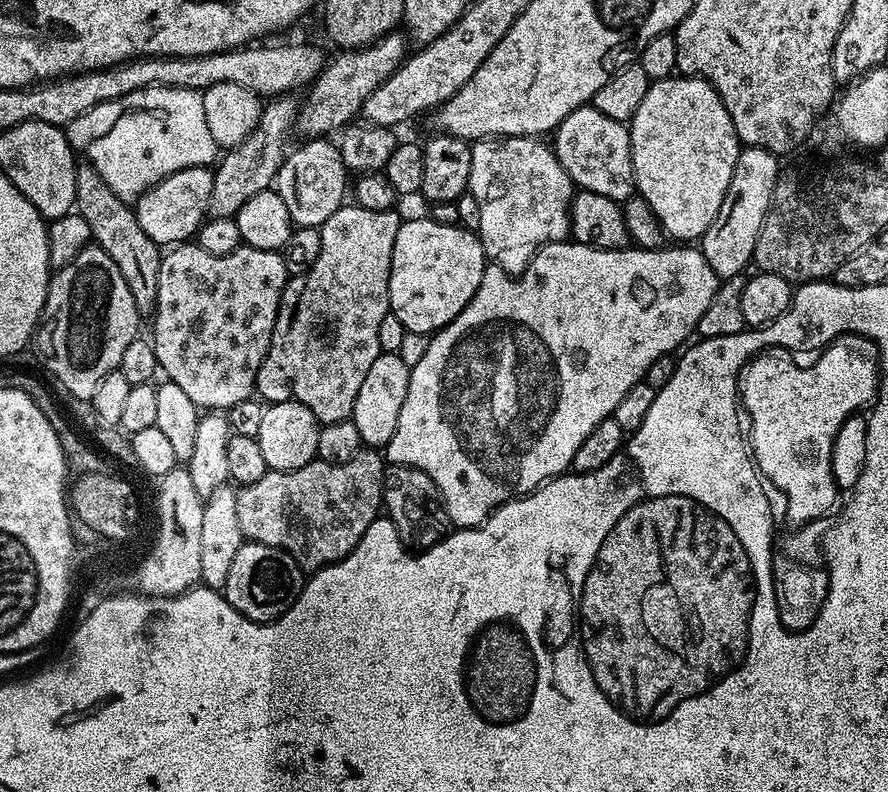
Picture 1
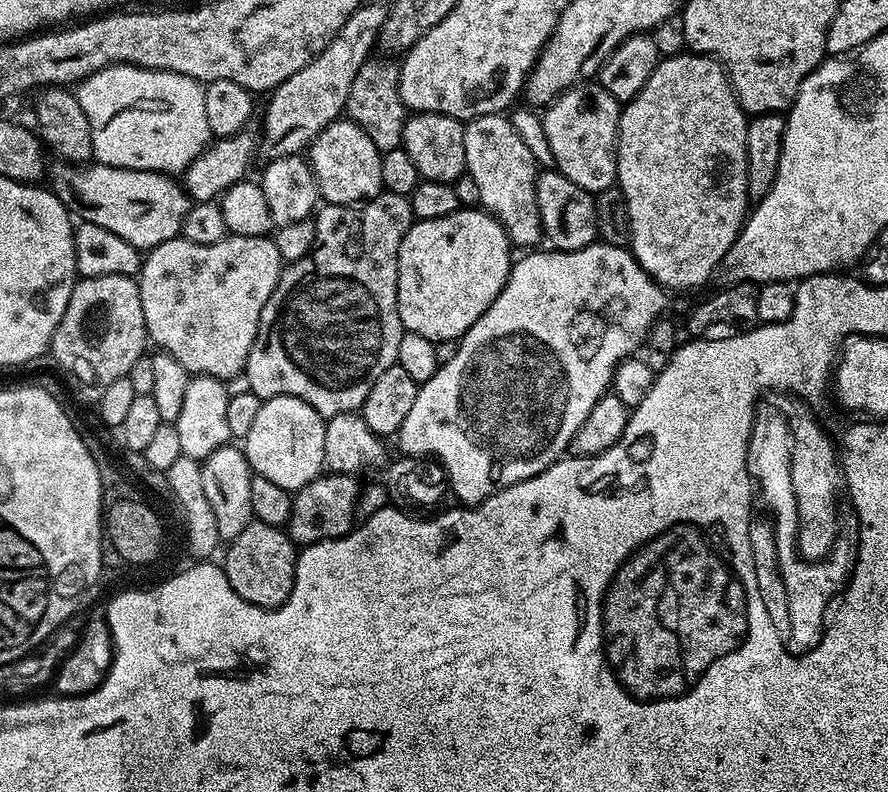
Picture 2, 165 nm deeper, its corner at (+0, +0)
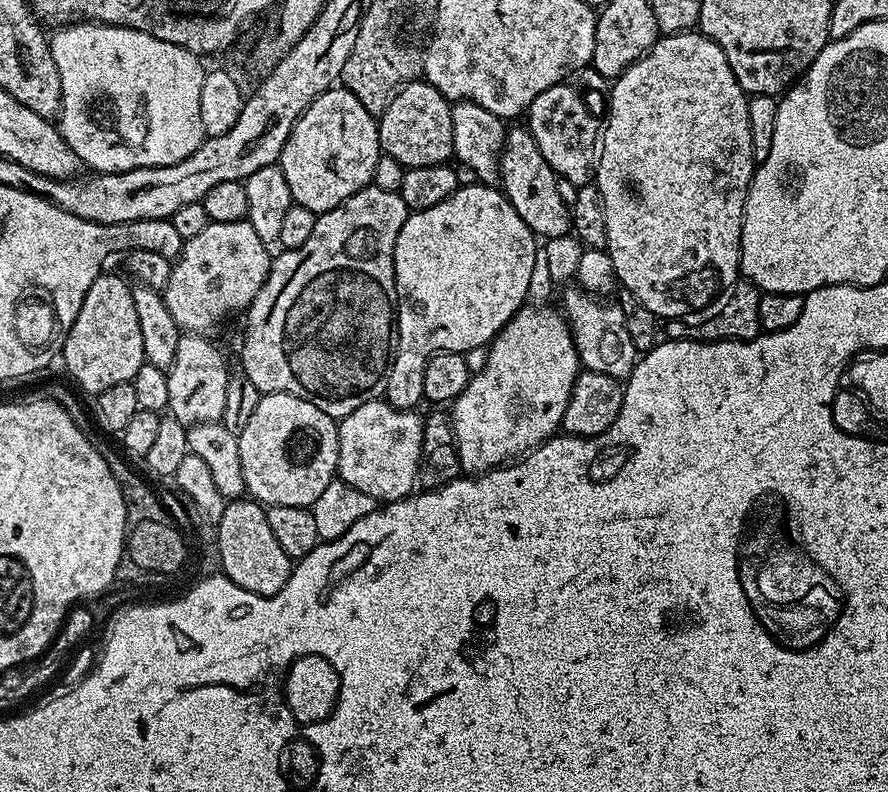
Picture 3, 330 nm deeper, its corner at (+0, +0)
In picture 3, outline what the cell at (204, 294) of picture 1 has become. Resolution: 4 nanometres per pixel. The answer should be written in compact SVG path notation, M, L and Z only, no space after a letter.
M247 218L238 222L210 222L195 238L185 240L162 290L166 310L188 334L212 334L226 316L247 313L268 277L274 259L269 245L258 238Z

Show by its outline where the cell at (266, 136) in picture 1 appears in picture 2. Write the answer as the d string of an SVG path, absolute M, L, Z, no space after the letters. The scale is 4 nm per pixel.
M361 3L322 54L302 66L298 74L290 74L286 82L272 89L264 108L264 132L262 128L262 139L258 144L259 155L264 155L265 161L303 153L327 124L341 119L350 86L360 67L369 59L371 52L368 51L375 47L387 13L387 3Z

